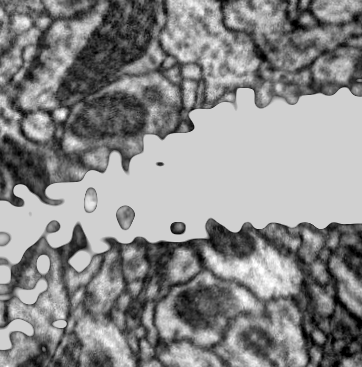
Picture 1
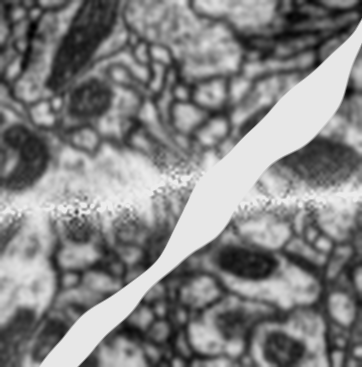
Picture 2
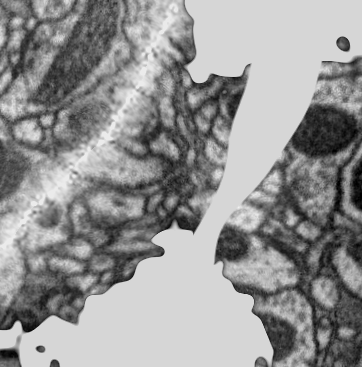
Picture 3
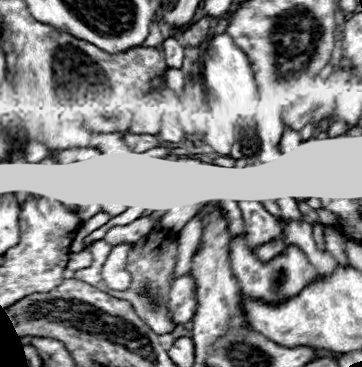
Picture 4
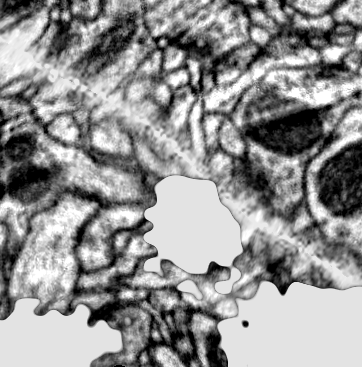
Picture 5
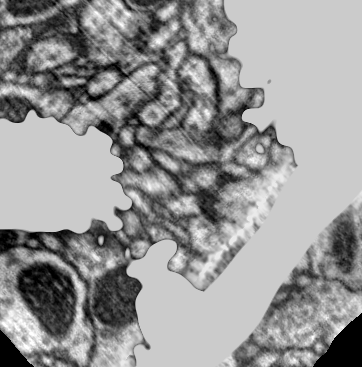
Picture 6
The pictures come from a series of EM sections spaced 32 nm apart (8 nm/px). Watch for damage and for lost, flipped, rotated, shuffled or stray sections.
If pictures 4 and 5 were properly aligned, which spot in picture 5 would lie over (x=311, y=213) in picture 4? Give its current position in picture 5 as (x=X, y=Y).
(x=135, y=294)

